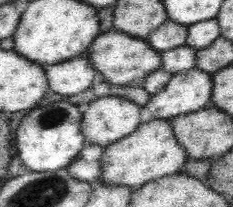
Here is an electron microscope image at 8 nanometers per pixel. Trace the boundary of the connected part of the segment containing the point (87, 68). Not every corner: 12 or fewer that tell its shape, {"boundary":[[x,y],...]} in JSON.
{"boundary":[[83,57],[46,66],[50,93],[75,95],[94,85]]}

